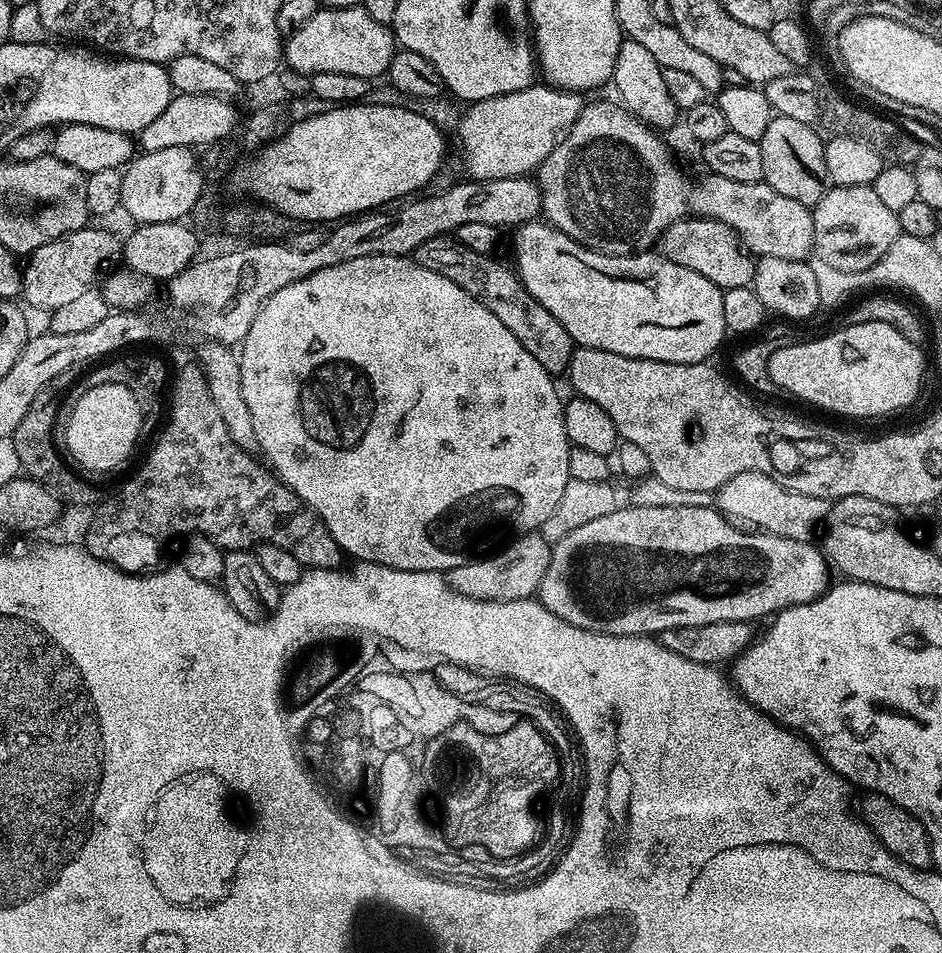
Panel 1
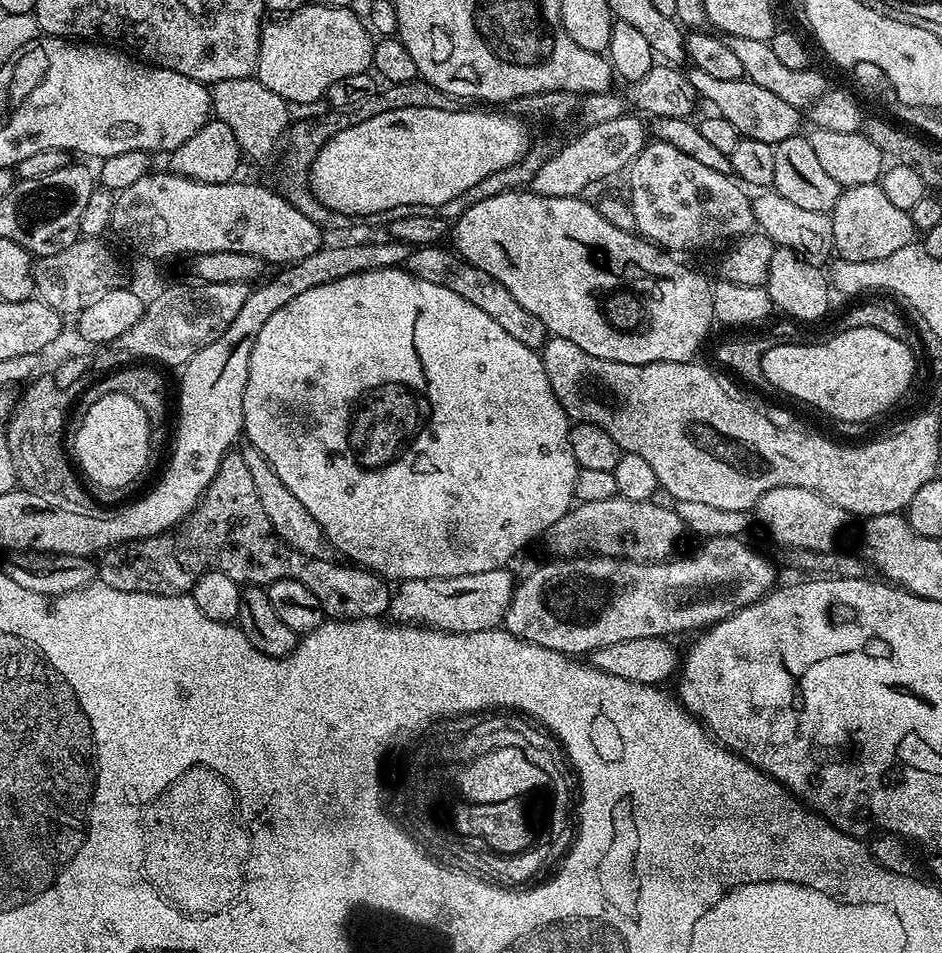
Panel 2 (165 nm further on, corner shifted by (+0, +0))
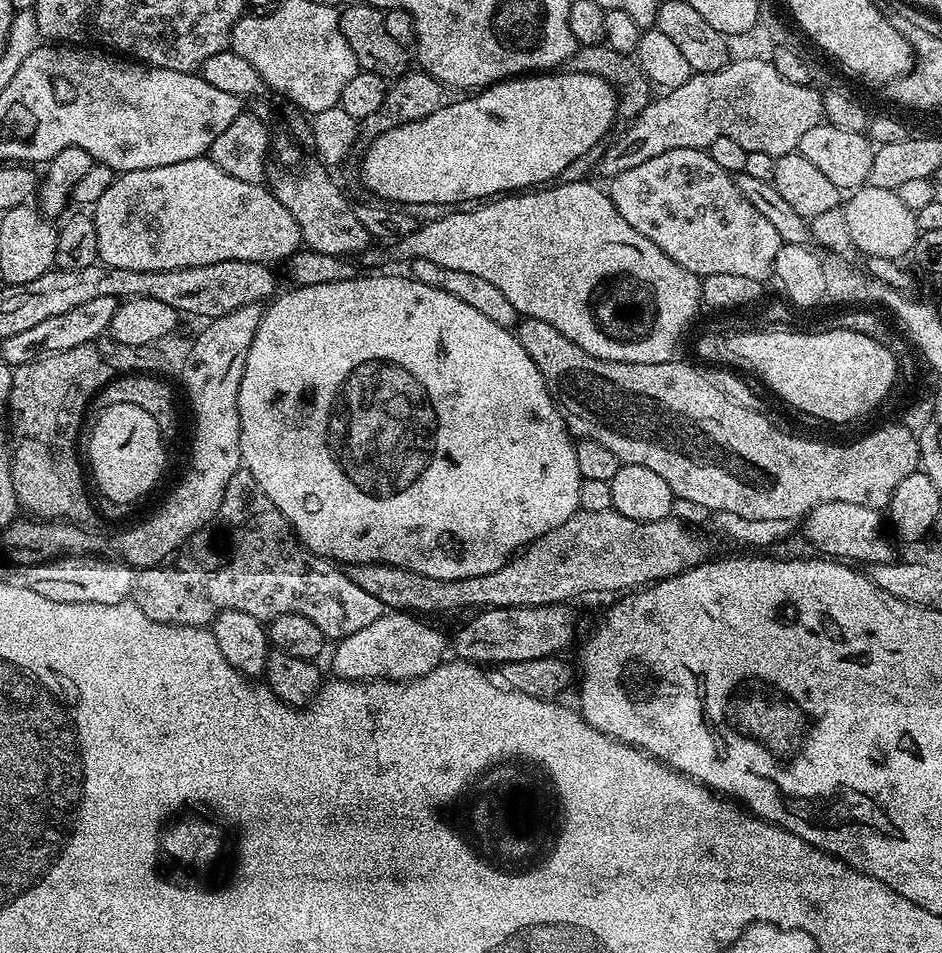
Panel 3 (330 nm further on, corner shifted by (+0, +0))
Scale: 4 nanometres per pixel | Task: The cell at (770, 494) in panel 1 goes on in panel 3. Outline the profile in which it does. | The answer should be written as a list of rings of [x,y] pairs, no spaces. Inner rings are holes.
[[[826,502],[813,506],[803,517],[804,536],[817,548],[817,553],[841,562],[857,562],[871,566],[897,559],[898,552],[888,541],[886,520],[877,509],[858,506],[854,502]]]

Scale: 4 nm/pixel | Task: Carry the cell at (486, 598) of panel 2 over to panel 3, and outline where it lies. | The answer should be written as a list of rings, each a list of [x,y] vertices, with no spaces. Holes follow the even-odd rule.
[[[395,610],[385,611],[384,615],[378,618],[378,622],[370,622],[370,626],[365,626],[363,630],[357,630],[357,632],[350,634],[344,640],[339,641],[339,643],[335,645],[336,653],[332,656],[332,668],[336,672],[333,673],[342,680],[363,680],[365,682],[369,680],[417,680],[420,676],[430,674],[430,670],[434,670],[445,659],[444,651],[446,653],[449,651],[450,640],[447,635],[444,637],[434,625],[427,624],[424,620],[427,619],[417,618],[410,612],[397,612]]]

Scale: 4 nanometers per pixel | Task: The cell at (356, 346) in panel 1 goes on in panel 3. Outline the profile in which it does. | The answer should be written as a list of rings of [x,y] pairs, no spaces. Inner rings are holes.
[[[360,274],[355,280],[339,280],[305,288],[296,286],[291,289],[293,292],[288,292],[285,296],[277,295],[267,305],[262,322],[254,334],[254,342],[250,342],[250,354],[246,354],[246,370],[242,374],[242,386],[238,390],[240,458],[243,467],[247,468],[250,474],[254,474],[258,486],[262,486],[266,498],[270,498],[270,502],[274,502],[274,506],[278,506],[280,513],[288,519],[300,543],[314,554],[326,556],[337,565],[389,564],[406,570],[414,570],[426,578],[438,578],[439,580],[457,580],[490,574],[521,550],[527,548],[529,544],[533,544],[539,536],[562,526],[562,522],[569,520],[578,511],[578,486],[581,478],[576,446],[568,427],[564,425],[563,415],[557,408],[556,401],[552,399],[552,393],[548,391],[538,366],[534,366],[530,354],[522,350],[519,335],[498,326],[498,322],[490,322],[490,318],[486,318],[486,314],[478,314],[474,306],[466,306],[466,302],[458,302],[458,298],[450,294],[442,294],[442,290],[434,290],[434,286],[422,286],[422,282],[413,280],[407,275],[404,276],[364,276]]]

